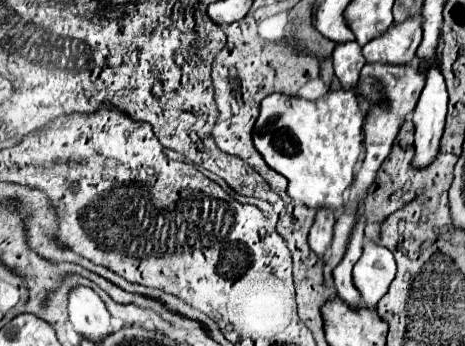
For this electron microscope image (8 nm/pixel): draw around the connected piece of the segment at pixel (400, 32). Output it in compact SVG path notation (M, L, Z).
M410 18L410 22L392 26L380 38L370 40L362 48L362 56L366 58L366 64L410 64L416 56L416 48L420 46L420 36L420 18Z

